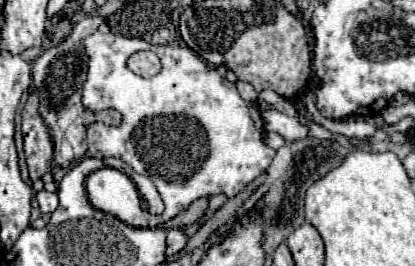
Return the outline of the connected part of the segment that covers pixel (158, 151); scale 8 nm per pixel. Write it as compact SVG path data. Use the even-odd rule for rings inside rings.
M96 32L96 34L88 36L88 38L84 38L82 44L84 44L84 48L86 48L86 52L88 52L88 58L90 58L90 64L88 64L88 78L86 78L84 96L82 96L84 106L90 108L90 110L112 108L112 110L118 110L118 112L122 114L122 124L120 124L120 126L92 124L92 126L88 128L88 152L90 152L92 156L96 156L96 158L106 158L106 156L120 158L120 160L124 160L128 166L132 166L138 174L148 176L148 178L154 182L154 186L158 188L158 192L160 192L160 196L162 196L162 200L164 200L164 206L166 206L164 212L162 212L160 216L136 214L134 220L132 220L130 224L134 224L134 226L150 226L150 228L152 228L152 226L162 226L164 222L168 222L170 218L174 218L178 212L186 210L186 208L188 208L194 200L198 200L198 198L210 198L210 196L214 196L214 194L224 194L226 198L234 198L240 190L244 190L252 180L256 180L256 178L270 166L270 162L272 162L272 158L274 158L274 154L276 154L276 150L264 144L262 126L258 126L260 122L258 122L258 118L254 116L254 114L258 114L258 112L252 112L250 106L248 106L248 102L244 102L244 100L240 98L240 94L238 94L234 82L226 80L216 68L208 66L194 50L182 48L182 46L174 46L174 44L168 44L168 46L154 46L154 44L148 44L148 42L140 40L140 38L124 38L124 36L118 36L118 34L102 34L102 32ZM138 50L152 50L152 52L158 54L158 58L160 58L160 62L162 62L162 70L160 70L156 76L152 76L152 78L142 78L142 76L136 76L132 70L128 70L126 60L128 60L134 52L138 52Z

